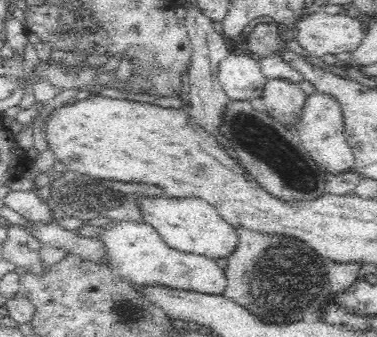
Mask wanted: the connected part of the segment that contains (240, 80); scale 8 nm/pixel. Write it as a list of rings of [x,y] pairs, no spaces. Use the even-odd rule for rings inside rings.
[[[228,53],[218,65],[218,78],[226,95],[233,101],[262,97],[268,80],[256,58]]]

